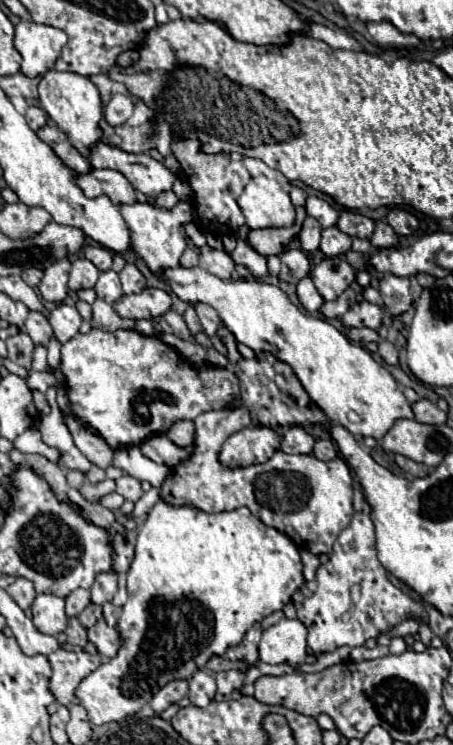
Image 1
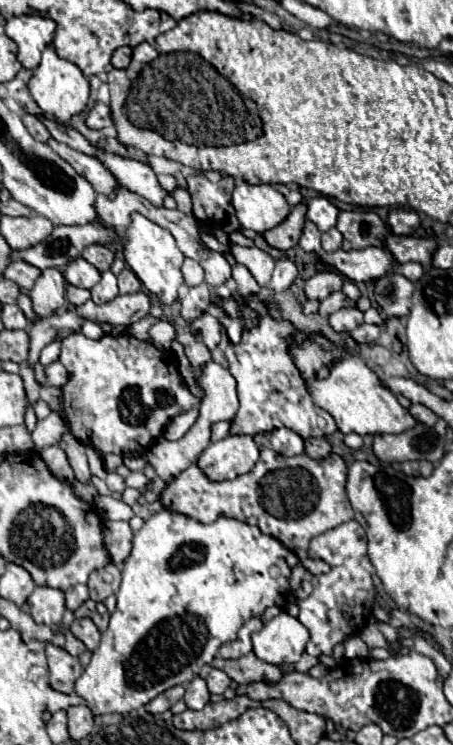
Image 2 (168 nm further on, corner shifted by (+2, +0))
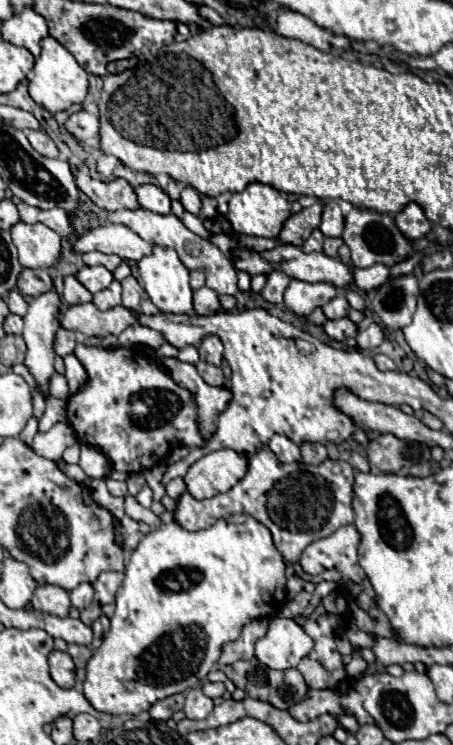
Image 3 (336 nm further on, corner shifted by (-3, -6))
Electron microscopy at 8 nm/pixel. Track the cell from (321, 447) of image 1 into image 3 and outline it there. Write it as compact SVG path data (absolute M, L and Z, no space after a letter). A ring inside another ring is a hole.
M302 443L300 445L300 453L302 453L302 461L310 463L310 465L318 465L324 459L328 459L326 447L320 445L320 443Z

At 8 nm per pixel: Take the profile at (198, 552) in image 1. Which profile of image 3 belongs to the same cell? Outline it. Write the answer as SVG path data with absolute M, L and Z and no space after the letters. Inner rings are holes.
M238 513L238 515L226 515L222 519L218 519L212 527L204 529L204 531L184 531L178 523L170 523L170 525L162 525L158 529L154 529L152 533L148 533L138 547L132 551L130 561L126 565L126 577L116 593L116 611L110 619L110 631L106 633L106 637L102 639L100 649L94 651L94 655L90 657L88 665L86 665L86 681L84 681L84 695L90 701L90 705L96 711L104 711L110 715L138 715L142 711L148 711L156 701L182 693L186 689L196 687L198 683L202 683L202 679L206 679L208 671L212 669L212 665L218 661L220 657L220 647L226 641L236 641L240 637L240 631L244 625L248 625L252 619L262 619L262 617L270 617L272 613L278 613L280 607L286 603L286 577L284 577L284 561L282 555L276 551L274 543L272 543L272 535L270 531L256 521L252 515L248 513Z

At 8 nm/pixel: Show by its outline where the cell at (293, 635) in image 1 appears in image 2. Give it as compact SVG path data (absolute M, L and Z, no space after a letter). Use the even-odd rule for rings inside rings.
M281 611L275 619L267 621L261 631L253 633L251 639L253 651L261 661L281 665L297 663L301 659L309 633L299 619Z

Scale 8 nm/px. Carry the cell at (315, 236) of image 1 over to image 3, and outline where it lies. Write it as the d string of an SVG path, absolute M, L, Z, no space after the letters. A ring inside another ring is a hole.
M314 229L314 231L312 231L312 235L304 241L302 251L306 251L306 253L322 251L322 243L324 243L324 235L322 235L322 231L320 231L320 229Z

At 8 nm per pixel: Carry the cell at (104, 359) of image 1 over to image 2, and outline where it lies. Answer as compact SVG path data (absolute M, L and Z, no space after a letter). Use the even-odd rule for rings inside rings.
M81 331L71 333L61 343L59 361L69 373L69 381L63 385L63 413L71 433L99 453L145 453L155 439L161 437L165 423L195 407L195 397L187 389L179 375L175 357L171 351L159 351L151 341L141 341L129 333L103 335L101 339L89 339Z

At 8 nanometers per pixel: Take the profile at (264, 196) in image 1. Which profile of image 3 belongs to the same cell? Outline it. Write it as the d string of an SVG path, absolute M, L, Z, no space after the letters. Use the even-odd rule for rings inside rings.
M250 183L244 191L234 193L228 201L226 219L232 229L240 235L256 235L256 237L278 237L284 221L290 217L290 203L282 191L276 191L264 183Z

